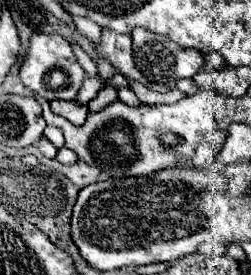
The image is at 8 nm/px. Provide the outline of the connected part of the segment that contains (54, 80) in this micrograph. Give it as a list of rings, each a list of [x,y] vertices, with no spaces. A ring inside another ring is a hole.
[[[32,34],[30,36],[28,54],[20,66],[20,80],[26,88],[30,88],[34,94],[48,100],[54,100],[54,98],[74,100],[84,78],[86,78],[86,72],[78,64],[66,38],[62,38],[60,34]]]

